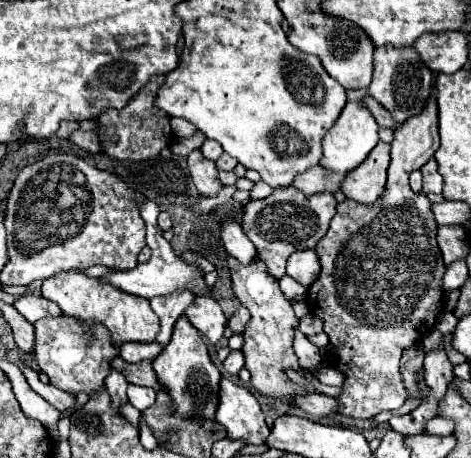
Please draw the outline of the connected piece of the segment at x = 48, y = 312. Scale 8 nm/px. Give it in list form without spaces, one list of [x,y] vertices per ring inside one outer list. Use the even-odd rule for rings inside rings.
[[[23,295],[15,301],[13,305],[29,323],[35,323],[43,317],[57,317],[61,315],[59,307],[55,303],[51,303],[45,297],[35,297],[35,295]]]

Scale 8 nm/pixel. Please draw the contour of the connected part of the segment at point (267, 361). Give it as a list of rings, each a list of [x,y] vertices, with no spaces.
[[[227,257],[227,263],[229,263],[229,269],[231,269],[233,293],[251,311],[251,321],[247,323],[247,327],[243,331],[245,343],[243,343],[243,349],[241,349],[243,355],[245,355],[245,369],[251,373],[251,385],[265,397],[277,397],[283,403],[287,403],[289,407],[297,407],[297,405],[293,405],[295,397],[307,395],[307,393],[319,393],[313,387],[301,387],[301,385],[293,383],[285,373],[287,369],[307,373],[299,365],[299,359],[293,351],[293,339],[295,339],[299,319],[293,313],[291,303],[283,297],[275,277],[271,277],[267,273],[267,269],[261,261],[251,263],[251,267],[243,267],[241,263],[235,263],[235,259]]]

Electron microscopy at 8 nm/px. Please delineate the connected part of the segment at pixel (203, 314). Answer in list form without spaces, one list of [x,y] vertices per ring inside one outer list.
[[[195,299],[195,303],[187,307],[185,315],[191,321],[191,325],[199,329],[213,345],[219,343],[219,339],[223,337],[227,319],[215,299]]]

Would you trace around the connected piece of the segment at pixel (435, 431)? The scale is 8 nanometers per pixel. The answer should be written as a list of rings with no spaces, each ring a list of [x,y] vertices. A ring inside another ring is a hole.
[[[435,417],[435,419],[429,421],[429,425],[425,425],[423,433],[427,433],[427,435],[451,435],[453,433],[453,423],[449,419]]]

